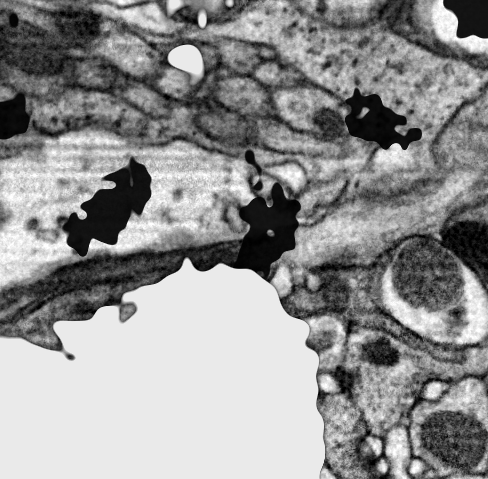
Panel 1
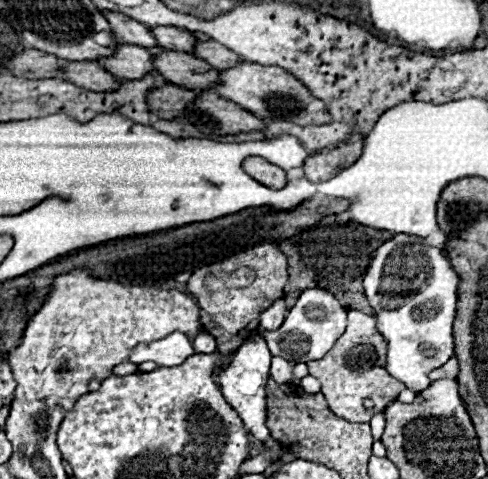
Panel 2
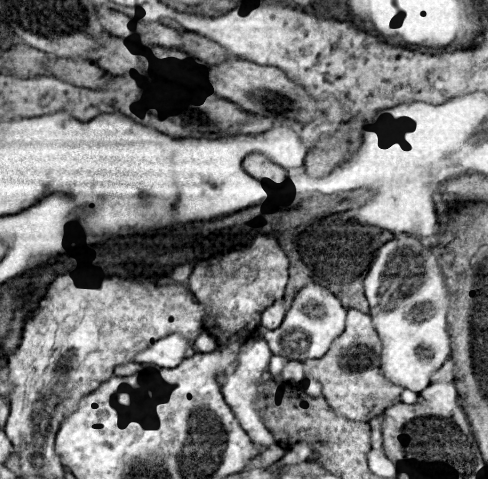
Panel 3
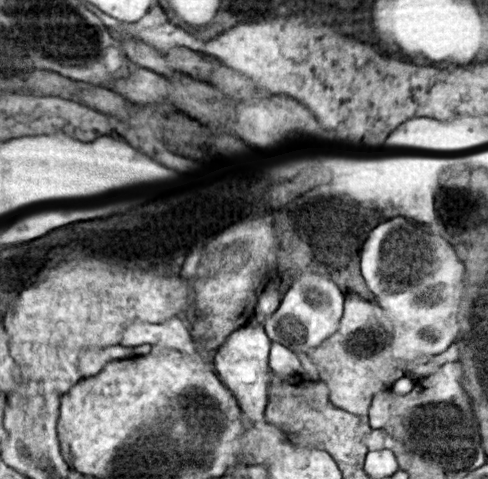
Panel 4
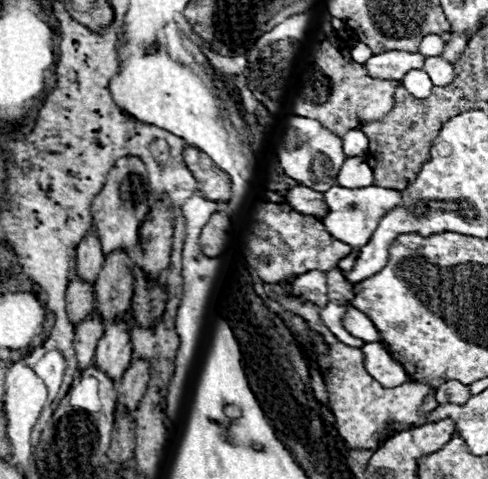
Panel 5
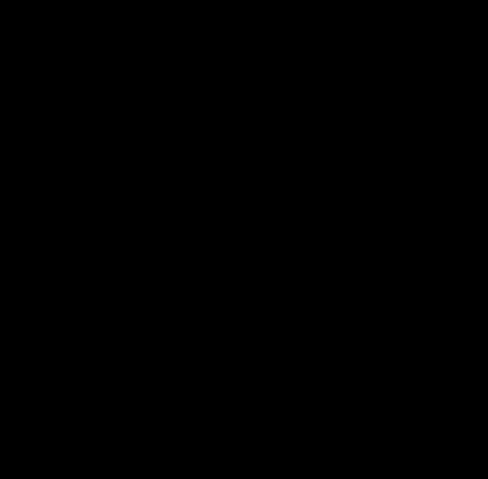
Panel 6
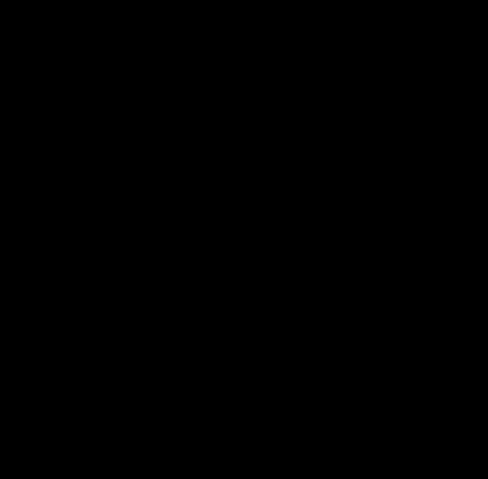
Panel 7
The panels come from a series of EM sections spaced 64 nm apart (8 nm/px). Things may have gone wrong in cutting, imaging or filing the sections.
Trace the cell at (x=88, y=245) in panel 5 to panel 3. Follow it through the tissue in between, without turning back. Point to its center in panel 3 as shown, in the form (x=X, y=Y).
(x=197, y=47)

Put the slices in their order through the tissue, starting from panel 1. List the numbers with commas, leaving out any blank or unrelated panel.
1, 5, 4, 2, 3

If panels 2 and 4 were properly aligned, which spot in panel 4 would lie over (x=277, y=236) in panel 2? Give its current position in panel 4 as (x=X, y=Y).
(x=271, y=201)

